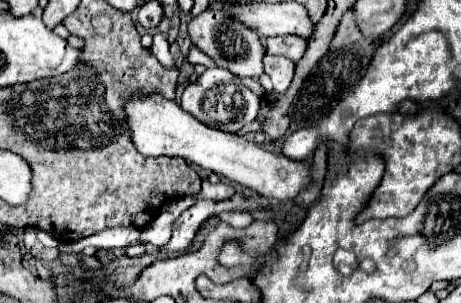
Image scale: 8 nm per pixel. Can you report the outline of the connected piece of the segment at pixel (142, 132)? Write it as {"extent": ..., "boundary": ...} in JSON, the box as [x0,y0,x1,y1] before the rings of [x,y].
{"extent":[124,92,310,200],"boundary":[[[158,92],[136,94],[124,102],[126,124],[130,128],[130,140],[142,156],[178,156],[186,162],[198,164],[208,172],[216,172],[232,182],[248,186],[262,196],[290,200],[294,198],[308,182],[310,168],[306,162],[294,162],[286,156],[276,156],[256,142],[246,140],[238,134],[228,134],[216,128],[208,128],[192,114],[184,112],[176,100],[168,100]]]}

